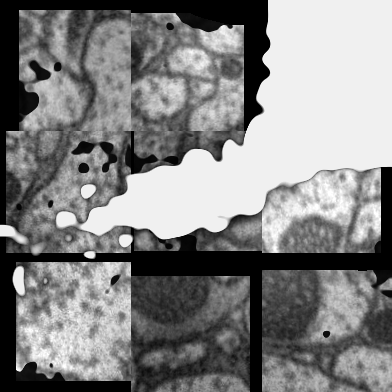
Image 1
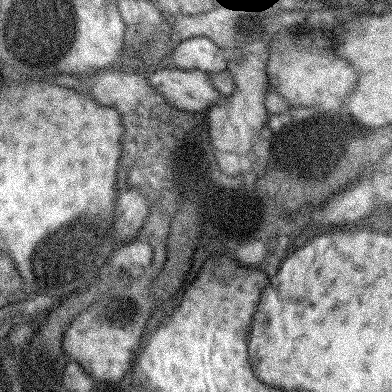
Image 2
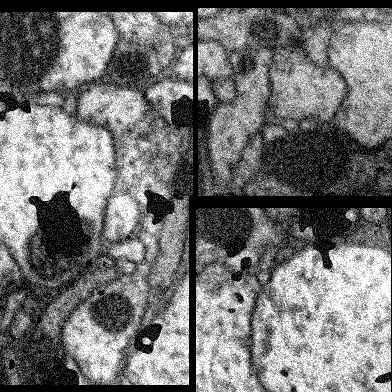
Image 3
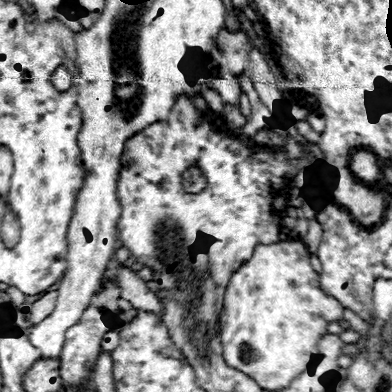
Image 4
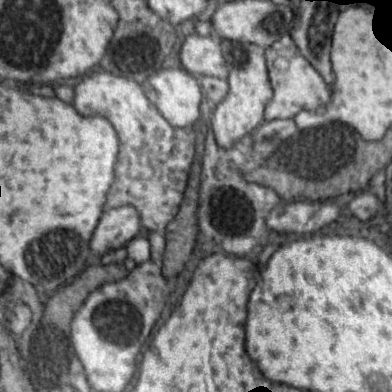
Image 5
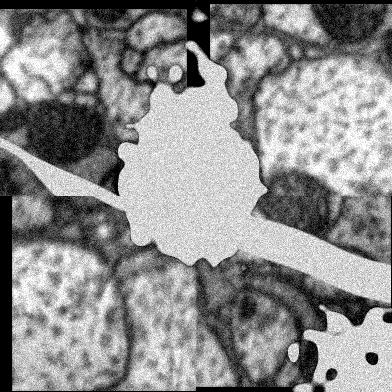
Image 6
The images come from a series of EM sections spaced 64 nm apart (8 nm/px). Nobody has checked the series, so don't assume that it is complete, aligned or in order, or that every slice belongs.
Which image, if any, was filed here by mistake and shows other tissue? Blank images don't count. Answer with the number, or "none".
4

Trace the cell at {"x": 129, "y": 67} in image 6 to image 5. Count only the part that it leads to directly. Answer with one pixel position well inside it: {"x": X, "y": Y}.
{"x": 215, "y": 89}

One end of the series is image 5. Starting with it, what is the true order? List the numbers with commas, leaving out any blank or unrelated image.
5, 1, 3, 2, 6

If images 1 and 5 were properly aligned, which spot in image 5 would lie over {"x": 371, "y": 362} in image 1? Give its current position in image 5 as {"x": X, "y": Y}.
{"x": 118, "y": 93}

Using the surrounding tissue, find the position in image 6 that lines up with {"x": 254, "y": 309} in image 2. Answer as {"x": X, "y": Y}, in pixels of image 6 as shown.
{"x": 127, "y": 302}

